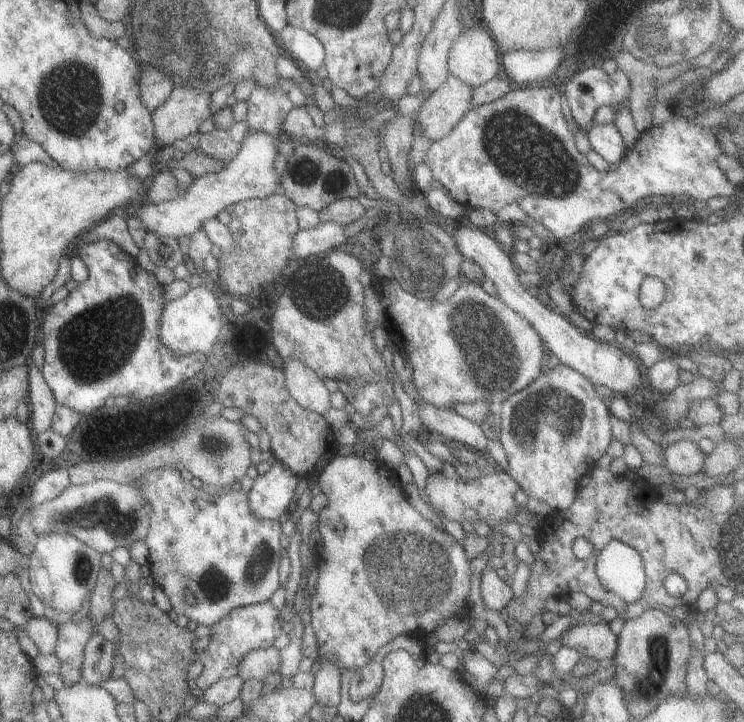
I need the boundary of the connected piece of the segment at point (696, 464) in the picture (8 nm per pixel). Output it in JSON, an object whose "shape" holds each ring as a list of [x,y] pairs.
{"shape":[[[678,440],[664,449],[663,466],[672,474],[691,478],[703,470],[705,457],[698,443]]]}

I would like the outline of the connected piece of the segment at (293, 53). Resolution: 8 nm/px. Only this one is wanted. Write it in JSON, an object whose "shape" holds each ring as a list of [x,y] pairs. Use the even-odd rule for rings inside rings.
{"shape":[[[286,25],[276,35],[276,40],[283,49],[284,55],[292,58],[302,70],[315,72],[324,64],[323,44],[306,30]]]}

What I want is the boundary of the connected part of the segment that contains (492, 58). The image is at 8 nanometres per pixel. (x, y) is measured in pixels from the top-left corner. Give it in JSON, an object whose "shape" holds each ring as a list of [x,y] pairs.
{"shape":[[[480,22],[462,28],[454,40],[447,60],[449,74],[464,84],[477,86],[496,78],[501,66],[499,46]]]}

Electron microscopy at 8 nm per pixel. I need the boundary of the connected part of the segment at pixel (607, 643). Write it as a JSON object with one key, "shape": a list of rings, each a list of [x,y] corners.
{"shape":[[[605,622],[574,624],[558,641],[562,646],[574,648],[581,657],[592,657],[606,664],[616,654],[618,646],[617,635]]]}

